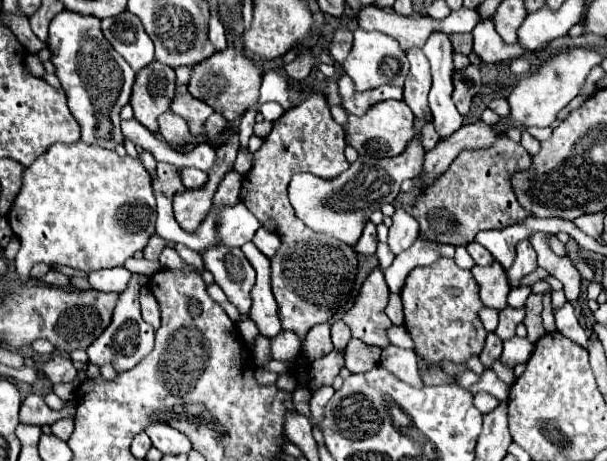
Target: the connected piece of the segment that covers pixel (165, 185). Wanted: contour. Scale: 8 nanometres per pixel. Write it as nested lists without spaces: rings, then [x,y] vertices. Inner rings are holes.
[[[157,163],[157,179],[153,181],[153,189],[165,193],[167,197],[173,197],[175,193],[185,191],[185,187],[181,185],[181,179],[177,177],[177,167]]]

